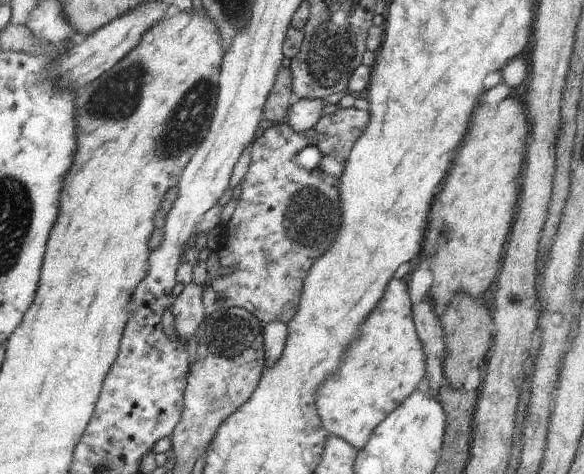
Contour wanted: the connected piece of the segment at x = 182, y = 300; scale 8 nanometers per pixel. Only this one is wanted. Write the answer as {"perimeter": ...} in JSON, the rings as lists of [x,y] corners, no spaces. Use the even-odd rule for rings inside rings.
{"perimeter":[[[191,282],[184,286],[183,291],[172,304],[175,332],[177,338],[184,343],[196,336],[198,326],[205,318],[206,307],[201,300],[203,291],[201,285]]]}

